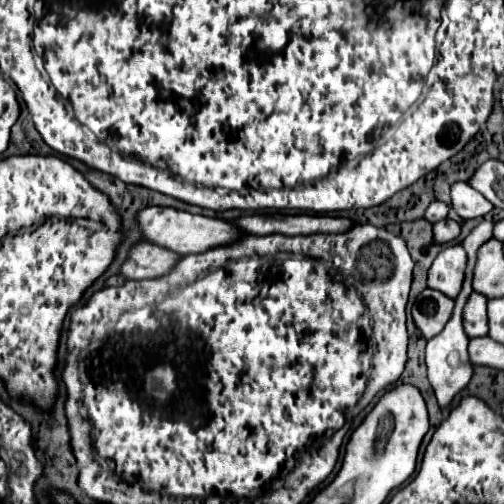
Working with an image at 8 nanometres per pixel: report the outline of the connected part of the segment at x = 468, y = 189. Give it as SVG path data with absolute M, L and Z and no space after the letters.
M456 182L450 188L450 198L452 198L452 208L456 210L456 214L462 220L468 218L482 218L484 214L488 214L494 206L480 194L476 192L472 186L468 186L466 182Z

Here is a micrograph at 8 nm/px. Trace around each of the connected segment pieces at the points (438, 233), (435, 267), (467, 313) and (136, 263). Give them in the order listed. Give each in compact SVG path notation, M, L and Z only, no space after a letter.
M438 220L432 226L434 226L434 240L440 244L450 242L460 234L460 224L454 220Z
M460 244L448 246L442 250L428 270L428 288L446 294L448 298L456 298L466 268L466 252Z
M472 292L466 306L464 306L464 330L468 332L468 338L486 336L488 334L488 318L486 318L486 296L480 296L478 292Z
M138 242L130 248L128 258L120 266L120 274L128 280L144 280L166 274L180 256L166 248Z

